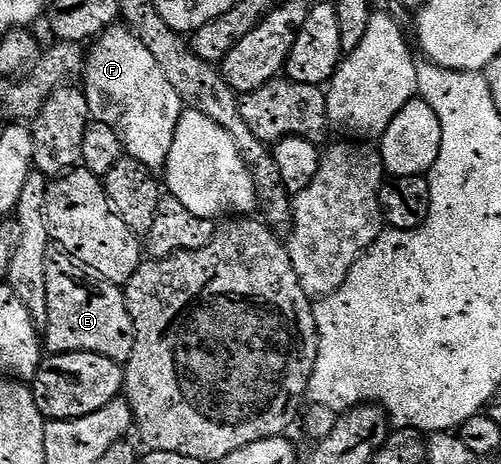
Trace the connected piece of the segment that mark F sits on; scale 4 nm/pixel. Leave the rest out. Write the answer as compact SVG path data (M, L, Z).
M120 28L101 33L87 54L88 111L95 120L116 132L131 160L156 171L169 164L168 156L171 158L177 148L176 132L186 106L180 90L166 79L162 67L158 67L158 59L154 59L143 39L131 28Z

